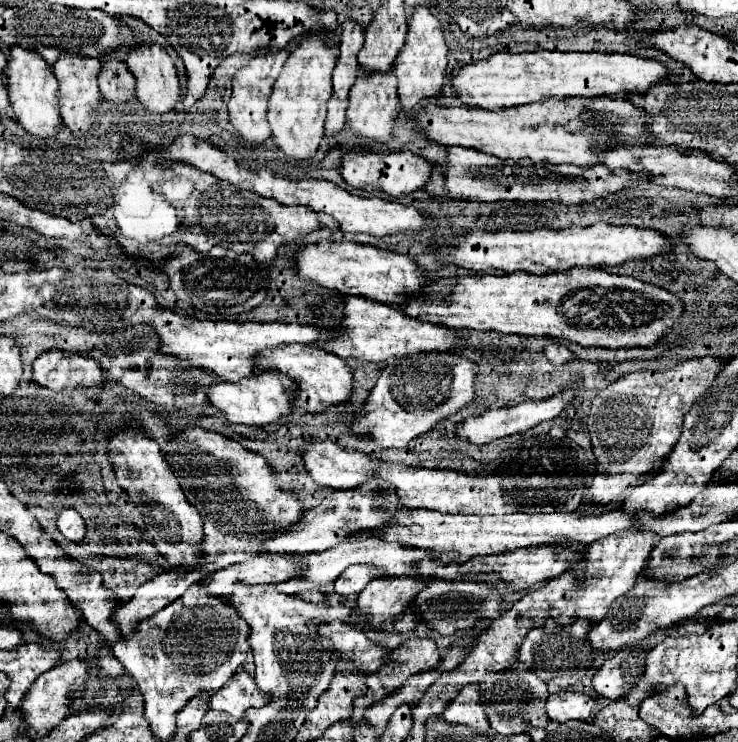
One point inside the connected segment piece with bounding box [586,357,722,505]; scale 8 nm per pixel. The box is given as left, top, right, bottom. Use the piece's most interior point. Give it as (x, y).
(633, 423)

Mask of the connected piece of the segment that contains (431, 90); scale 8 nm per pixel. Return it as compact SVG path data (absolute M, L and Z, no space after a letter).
M418 7L408 21L406 43L394 61L394 75L398 79L398 99L404 103L404 111L414 115L414 107L418 101L428 99L432 95L440 95L444 87L446 67L448 67L448 49L444 43L444 35L438 19L424 7Z

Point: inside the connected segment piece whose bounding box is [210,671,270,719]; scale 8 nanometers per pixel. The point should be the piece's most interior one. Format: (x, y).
(240, 693)

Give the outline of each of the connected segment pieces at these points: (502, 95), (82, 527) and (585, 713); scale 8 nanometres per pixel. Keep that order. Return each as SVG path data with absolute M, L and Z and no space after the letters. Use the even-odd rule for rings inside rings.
M496 53L484 61L470 63L456 71L454 91L468 107L502 109L516 107L546 97L600 97L616 93L646 93L650 85L668 81L666 65L658 59L646 59L634 53Z
M62 509L56 525L58 525L58 531L74 543L80 543L86 535L86 523L76 509Z
M558 691L546 701L546 711L552 721L566 723L570 719L588 719L594 711L594 699L584 693Z

